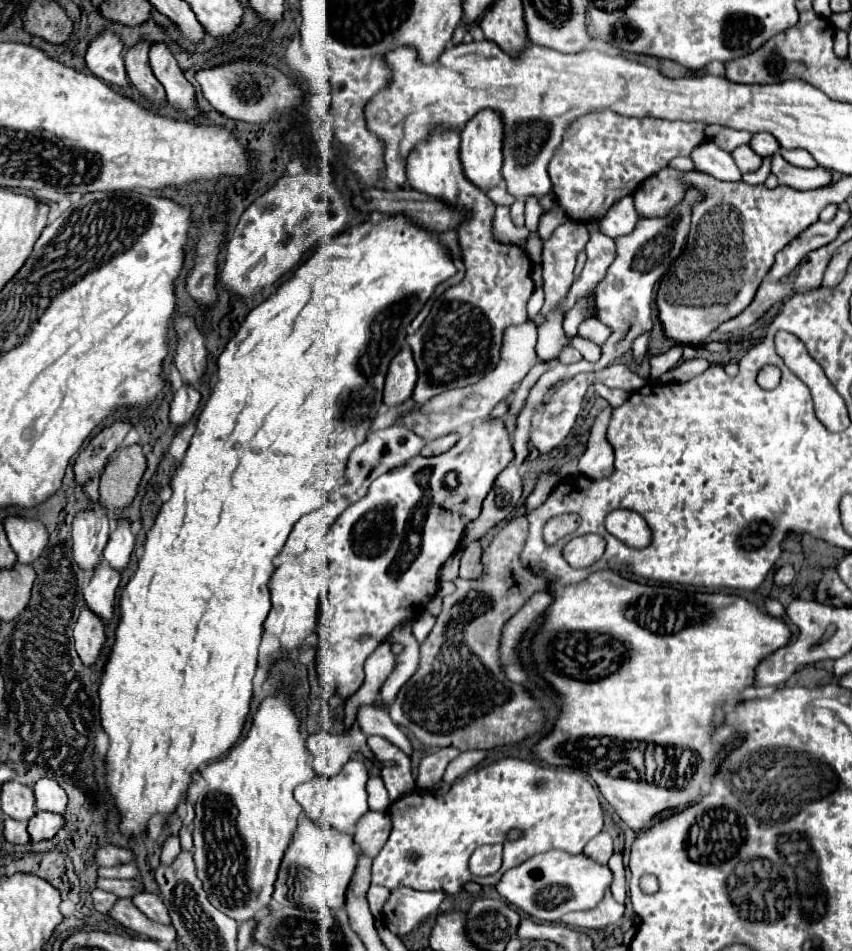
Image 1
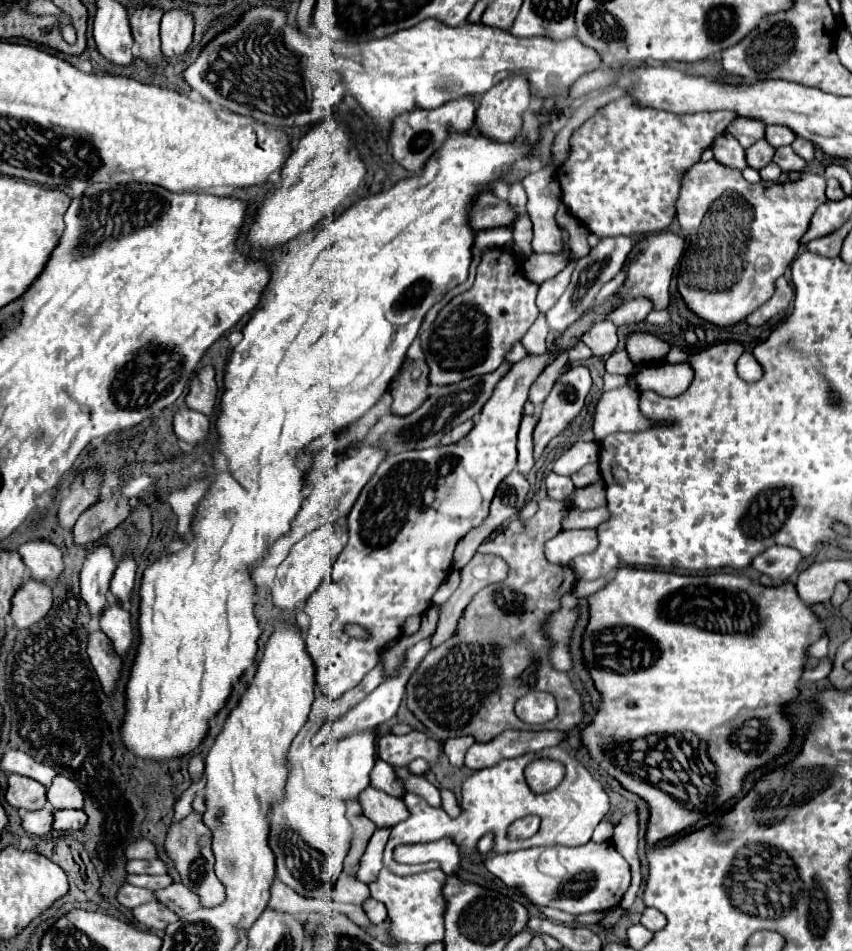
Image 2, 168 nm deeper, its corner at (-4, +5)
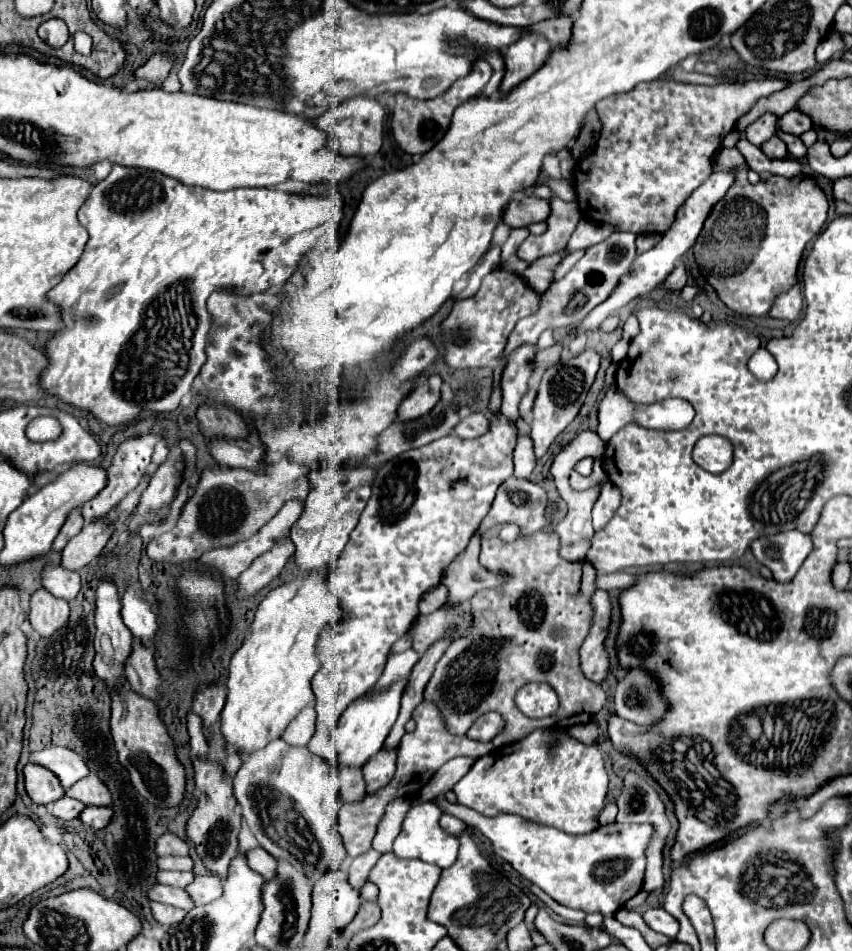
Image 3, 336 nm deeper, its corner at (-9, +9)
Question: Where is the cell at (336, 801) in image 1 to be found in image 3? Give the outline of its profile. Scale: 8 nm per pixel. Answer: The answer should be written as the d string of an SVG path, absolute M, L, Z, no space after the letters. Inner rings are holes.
M397 682L381 694L373 694L369 698L363 698L363 700L349 704L349 708L343 712L339 726L333 734L333 744L335 744L337 756L339 756L339 766L363 768L381 750L383 740L387 738L391 726L397 720L399 698L403 694L403 686L405 686L405 682Z

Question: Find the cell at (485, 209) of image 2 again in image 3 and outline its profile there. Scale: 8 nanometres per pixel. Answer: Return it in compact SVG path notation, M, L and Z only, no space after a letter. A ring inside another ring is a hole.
M521 194L513 198L511 204L505 206L503 222L509 224L511 228L523 228L523 226L529 226L531 222L543 222L547 216L549 216L547 200Z

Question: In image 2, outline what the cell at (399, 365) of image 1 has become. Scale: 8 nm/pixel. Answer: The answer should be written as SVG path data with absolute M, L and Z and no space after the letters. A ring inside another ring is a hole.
M414 360L404 374L392 382L392 414L408 416L428 398L428 364Z

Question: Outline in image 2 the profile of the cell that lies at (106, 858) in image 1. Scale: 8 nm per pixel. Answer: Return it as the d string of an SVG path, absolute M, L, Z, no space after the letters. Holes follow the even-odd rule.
M140 838L126 848L126 858L128 860L132 860L132 858L146 858L148 860L148 858L158 858L158 852L150 840Z

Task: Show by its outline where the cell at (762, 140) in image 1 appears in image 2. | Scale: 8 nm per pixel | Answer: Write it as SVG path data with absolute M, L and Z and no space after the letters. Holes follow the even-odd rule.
M772 124L772 126L766 128L766 140L768 140L768 144L772 144L774 148L780 148L780 146L792 144L792 142L796 140L796 134L794 134L790 128Z

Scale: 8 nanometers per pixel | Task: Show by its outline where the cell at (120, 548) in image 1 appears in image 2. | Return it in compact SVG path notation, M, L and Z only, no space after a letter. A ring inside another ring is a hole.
M126 556L120 562L120 566L116 568L114 578L112 578L112 584L110 584L110 594L122 606L128 606L130 604L130 594L132 594L132 588L134 588L134 576L136 576L136 562Z

